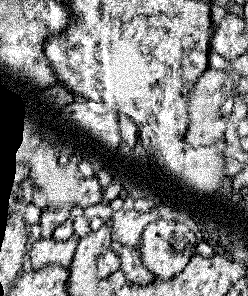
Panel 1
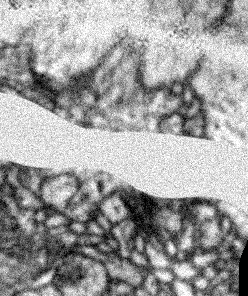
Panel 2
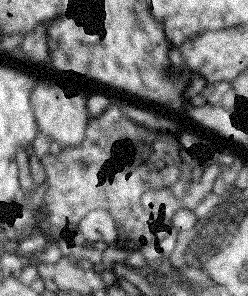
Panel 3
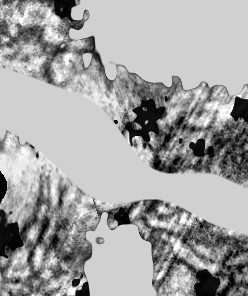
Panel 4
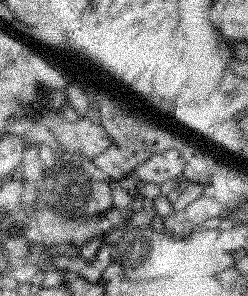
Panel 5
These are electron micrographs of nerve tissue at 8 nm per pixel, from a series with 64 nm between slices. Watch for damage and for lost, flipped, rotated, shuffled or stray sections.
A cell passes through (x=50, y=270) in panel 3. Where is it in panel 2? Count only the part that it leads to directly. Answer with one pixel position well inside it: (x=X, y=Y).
(x=117, y=266)

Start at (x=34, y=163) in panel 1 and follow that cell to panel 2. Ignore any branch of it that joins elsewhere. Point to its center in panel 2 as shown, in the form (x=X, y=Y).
(x=211, y=234)

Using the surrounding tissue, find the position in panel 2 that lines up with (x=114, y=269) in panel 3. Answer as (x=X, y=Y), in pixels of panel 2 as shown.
(x=93, y=241)

